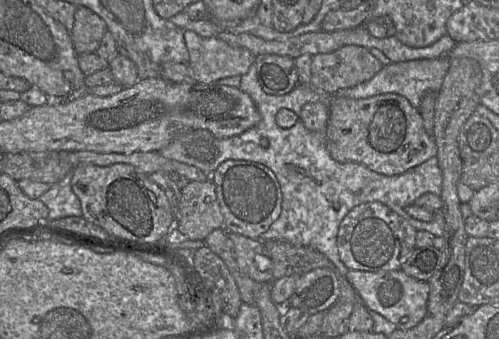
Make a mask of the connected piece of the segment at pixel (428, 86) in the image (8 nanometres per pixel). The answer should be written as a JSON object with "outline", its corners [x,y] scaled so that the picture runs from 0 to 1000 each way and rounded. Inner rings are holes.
{"outline":[[[890,159],[876,171],[850,171],[816,180],[786,183],[768,201],[745,230],[701,260],[683,260],[673,277],[697,289],[723,292],[770,274],[796,274],[814,286],[834,319],[840,319],[848,280],[858,268],[878,271],[886,254],[890,227],[902,198],[904,174]]]}

